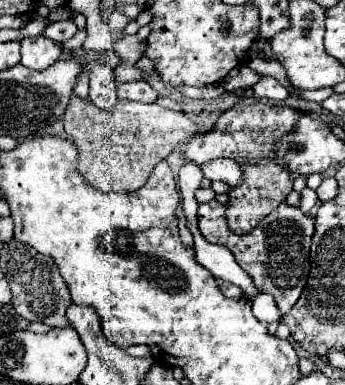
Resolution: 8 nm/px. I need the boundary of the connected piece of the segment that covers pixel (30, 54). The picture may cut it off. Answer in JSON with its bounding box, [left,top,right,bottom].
[22,37,62,71]

